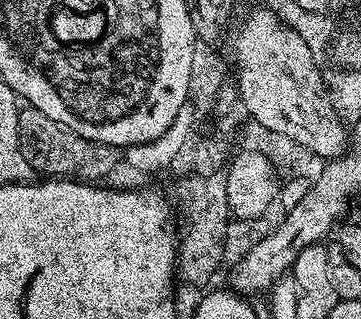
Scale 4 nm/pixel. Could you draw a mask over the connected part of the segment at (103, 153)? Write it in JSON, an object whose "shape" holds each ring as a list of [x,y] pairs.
{"shape":[[[24,105],[19,111],[19,143],[25,160],[29,160],[31,167],[43,176],[99,184],[104,181],[102,178],[109,177],[121,166],[120,147],[77,136],[77,132],[57,124],[57,120],[49,120],[49,116],[29,105]]]}

